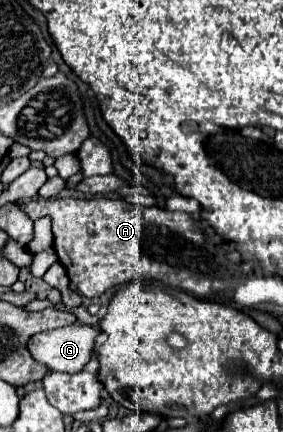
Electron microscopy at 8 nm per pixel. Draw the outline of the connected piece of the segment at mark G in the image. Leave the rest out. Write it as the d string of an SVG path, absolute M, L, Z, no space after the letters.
M70 324L66 328L54 328L54 330L40 332L40 334L32 336L28 342L28 350L36 362L46 364L50 370L74 374L74 372L80 372L90 362L90 358L94 356L94 340L98 334L100 334L100 330L94 326Z

